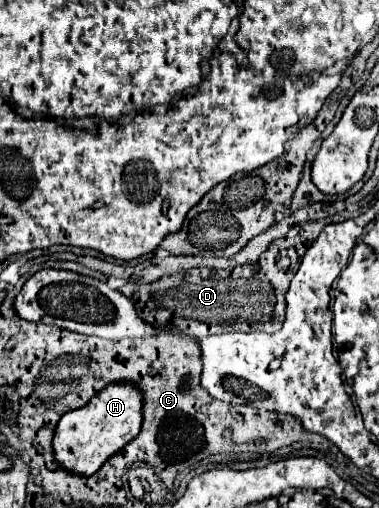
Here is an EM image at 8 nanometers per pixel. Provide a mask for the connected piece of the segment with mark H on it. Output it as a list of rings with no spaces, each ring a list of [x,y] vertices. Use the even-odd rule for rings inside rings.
[[[113,382],[99,390],[87,406],[63,414],[57,424],[53,450],[59,464],[75,474],[95,474],[109,456],[131,442],[143,422],[143,390],[133,382]]]

